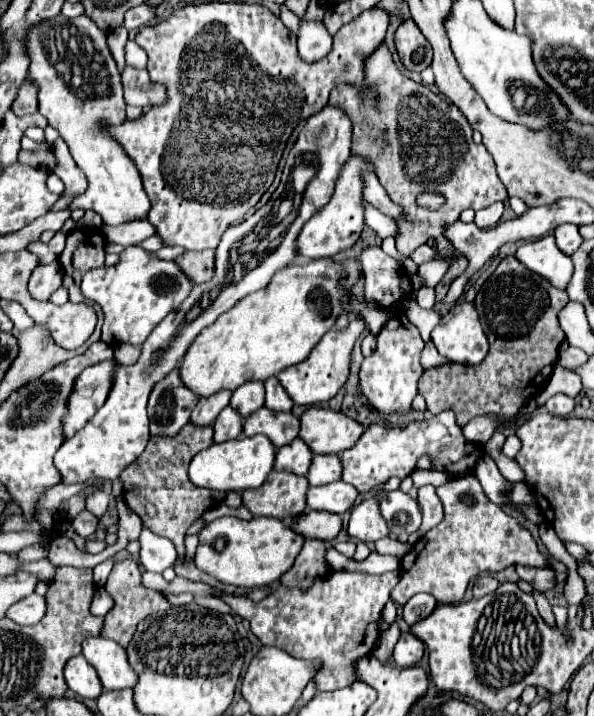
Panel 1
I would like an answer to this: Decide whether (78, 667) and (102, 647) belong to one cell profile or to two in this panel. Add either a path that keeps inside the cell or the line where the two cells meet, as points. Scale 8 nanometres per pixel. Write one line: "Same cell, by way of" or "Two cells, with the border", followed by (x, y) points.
Two cells, with the border (81, 655), (86, 658), (98, 673), (100, 682), (103, 684), (103, 691)

